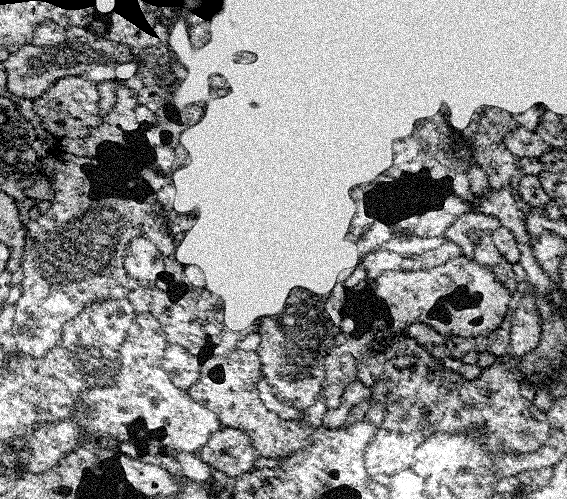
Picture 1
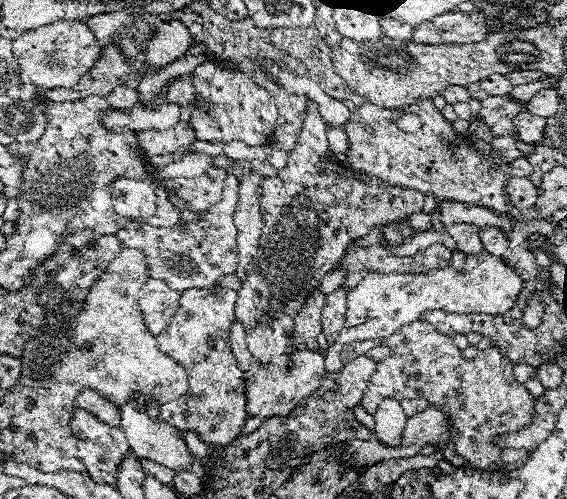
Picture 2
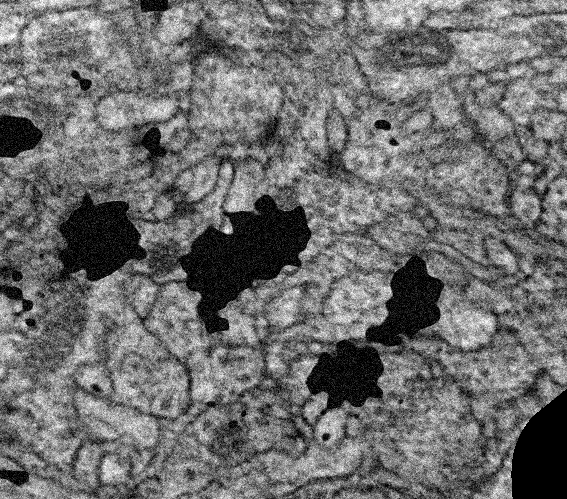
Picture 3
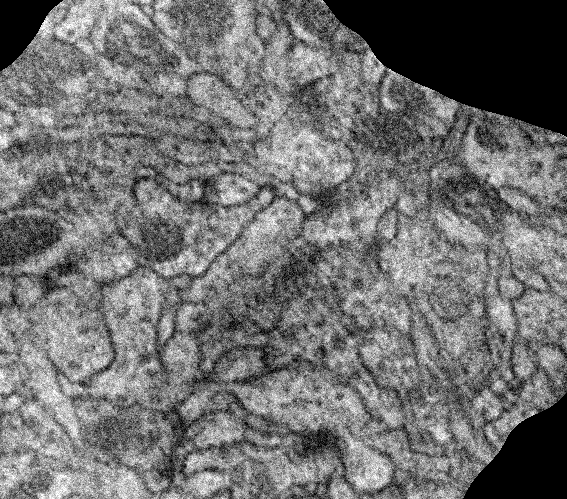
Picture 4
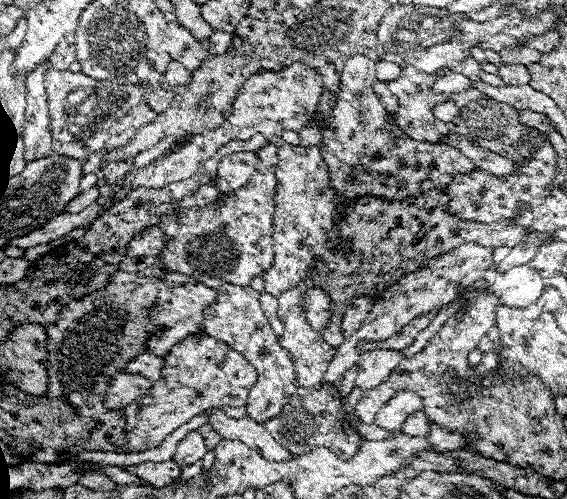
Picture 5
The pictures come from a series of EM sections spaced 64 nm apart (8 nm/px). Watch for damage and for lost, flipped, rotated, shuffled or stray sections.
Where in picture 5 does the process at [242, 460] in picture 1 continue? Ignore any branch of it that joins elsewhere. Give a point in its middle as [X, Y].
[204, 374]

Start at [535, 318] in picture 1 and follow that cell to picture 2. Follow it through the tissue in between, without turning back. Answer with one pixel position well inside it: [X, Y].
[533, 313]

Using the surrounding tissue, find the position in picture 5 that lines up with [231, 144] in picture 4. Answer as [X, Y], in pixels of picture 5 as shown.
[208, 131]

